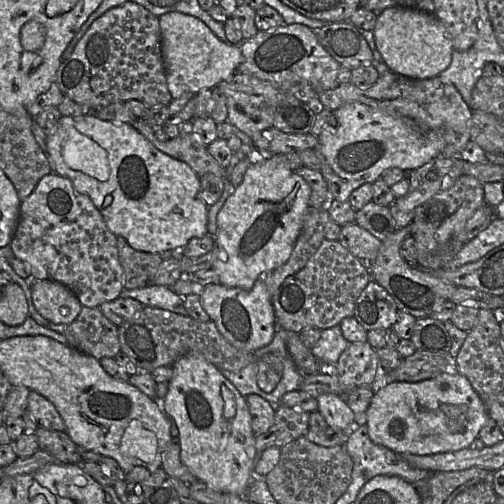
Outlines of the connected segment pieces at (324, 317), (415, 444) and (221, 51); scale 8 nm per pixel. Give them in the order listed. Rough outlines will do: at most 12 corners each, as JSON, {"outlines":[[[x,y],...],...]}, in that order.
{"outlines":[[[325,239],[271,296],[278,327],[300,333],[353,317],[373,278]],[[466,377],[392,382],[366,426],[399,455],[470,447],[489,418]],[[159,17],[173,99],[230,80],[243,61],[200,19]]]}

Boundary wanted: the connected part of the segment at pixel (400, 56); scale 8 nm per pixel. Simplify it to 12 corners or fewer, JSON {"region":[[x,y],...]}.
{"region":[[378,14],[375,44],[389,70],[429,79],[454,51],[433,14]]}

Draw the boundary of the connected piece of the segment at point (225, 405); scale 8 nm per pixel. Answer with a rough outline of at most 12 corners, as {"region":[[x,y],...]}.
{"region":[[202,354],[173,365],[163,411],[182,463],[243,496],[257,451],[246,397]]}

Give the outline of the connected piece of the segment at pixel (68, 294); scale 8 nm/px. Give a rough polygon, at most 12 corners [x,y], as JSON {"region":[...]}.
{"region":[[35,280],[37,312],[69,325],[83,307],[73,291],[54,280]]}

